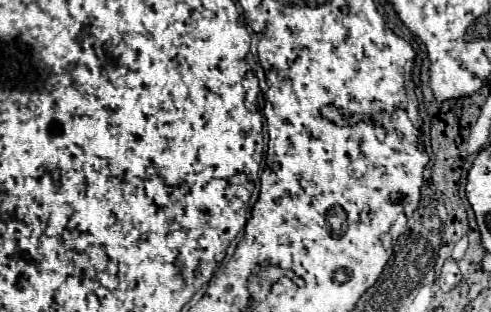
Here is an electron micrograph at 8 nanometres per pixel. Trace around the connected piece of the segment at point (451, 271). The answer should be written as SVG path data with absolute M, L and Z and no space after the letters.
M453 259L445 261L445 265L443 265L443 269L441 269L441 275L439 275L439 279L437 279L437 285L441 287L441 291L451 291L451 289L455 289L455 287L459 285L459 281L461 281L461 271L459 271L457 263L455 263Z

